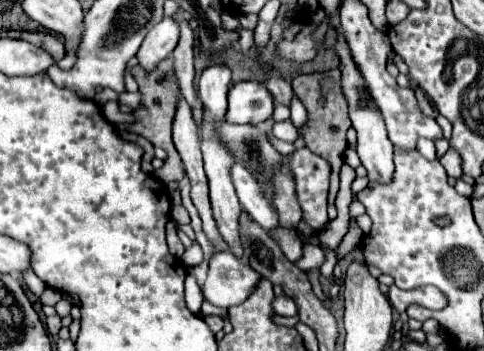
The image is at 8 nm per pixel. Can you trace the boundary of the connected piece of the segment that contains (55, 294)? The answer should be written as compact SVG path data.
M47 287L40 297L43 305L55 306L62 299L62 293L54 288Z

